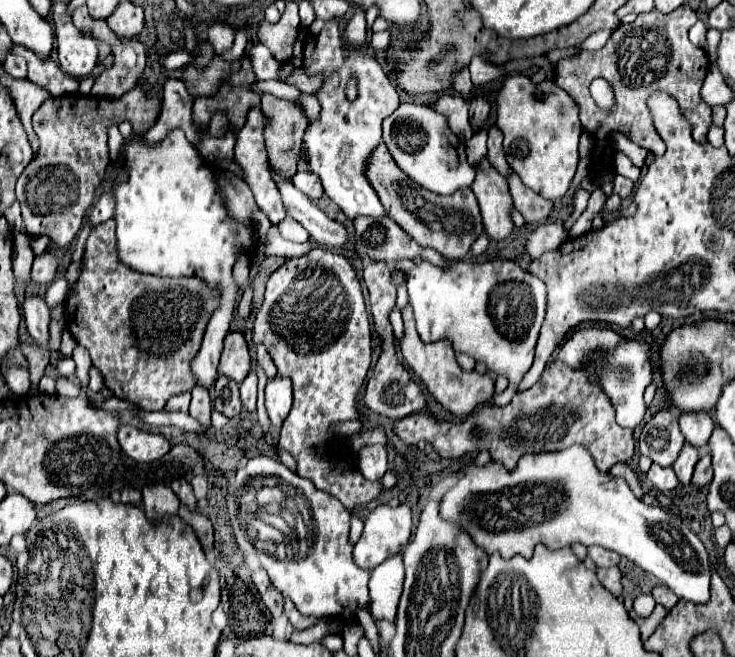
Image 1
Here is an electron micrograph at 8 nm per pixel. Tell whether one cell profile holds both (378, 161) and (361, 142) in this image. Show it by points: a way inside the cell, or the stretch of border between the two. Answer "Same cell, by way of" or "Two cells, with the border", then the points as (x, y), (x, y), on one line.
Two cells, with the border (382, 140), (373, 149), (373, 152), (370, 152), (365, 175), (371, 187), (377, 193), (386, 214)

